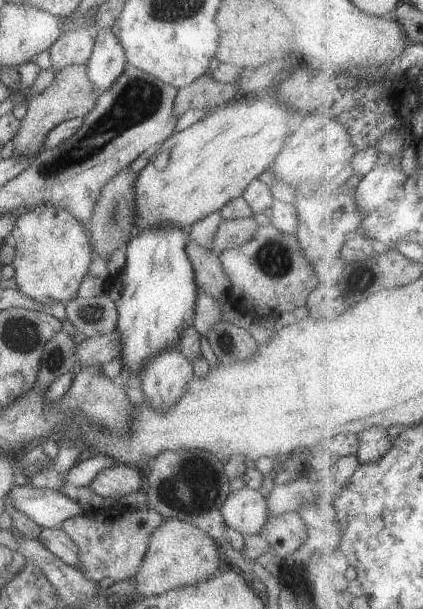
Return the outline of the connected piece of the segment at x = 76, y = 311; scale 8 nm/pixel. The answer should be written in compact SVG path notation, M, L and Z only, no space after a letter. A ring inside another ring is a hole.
M102 293L94 298L77 298L64 304L66 319L75 331L87 338L109 334L116 329L117 311L110 298Z

